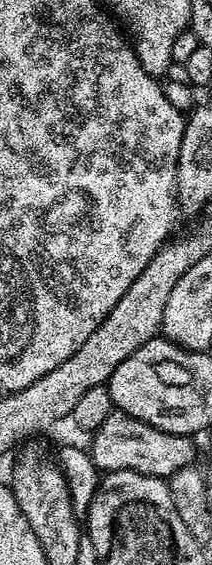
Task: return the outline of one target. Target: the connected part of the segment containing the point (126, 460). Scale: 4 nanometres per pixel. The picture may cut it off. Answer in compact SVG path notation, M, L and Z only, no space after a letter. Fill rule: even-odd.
M117 409L110 412L104 425L100 425L97 431L93 432L91 439L94 440L88 444L88 450L102 473L138 471L141 475L169 477L195 462L195 440L191 436L161 431Z

